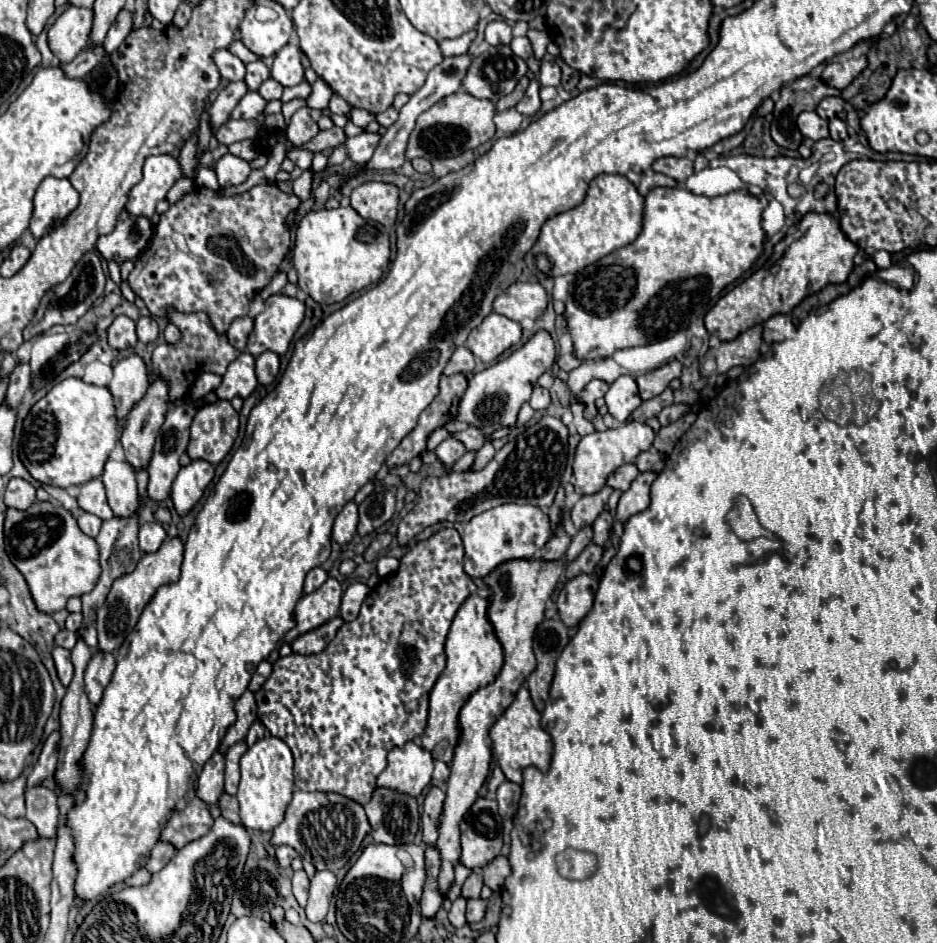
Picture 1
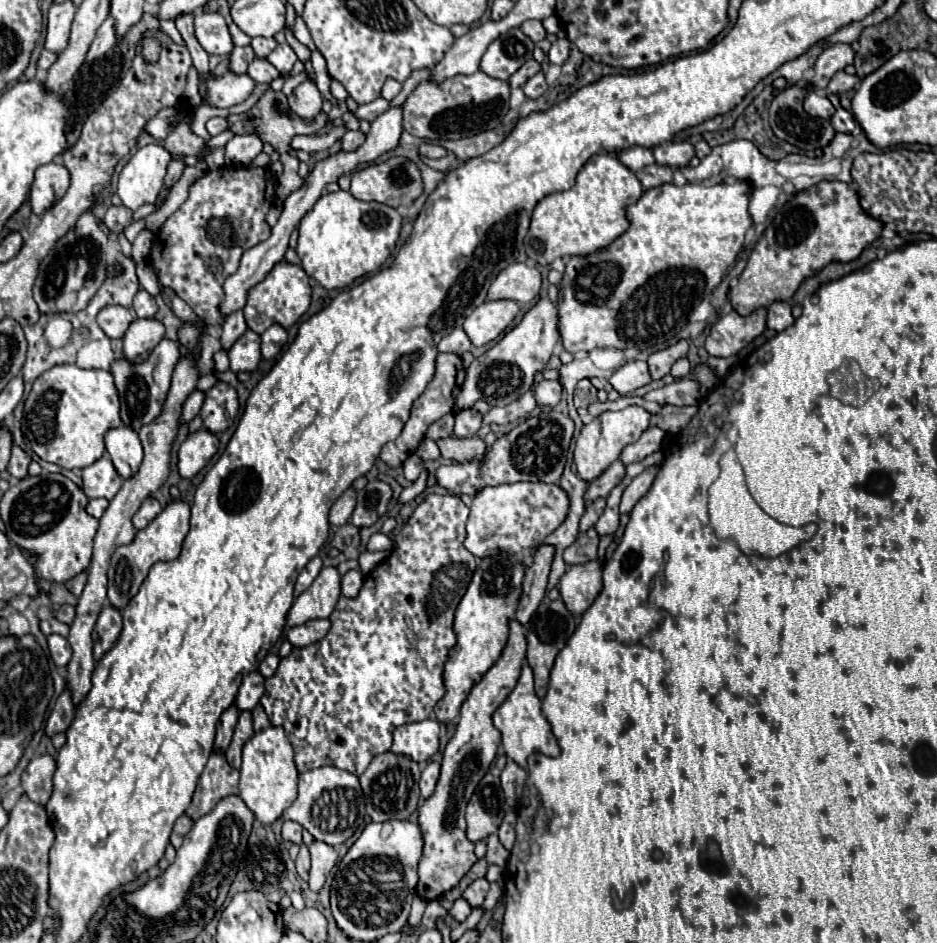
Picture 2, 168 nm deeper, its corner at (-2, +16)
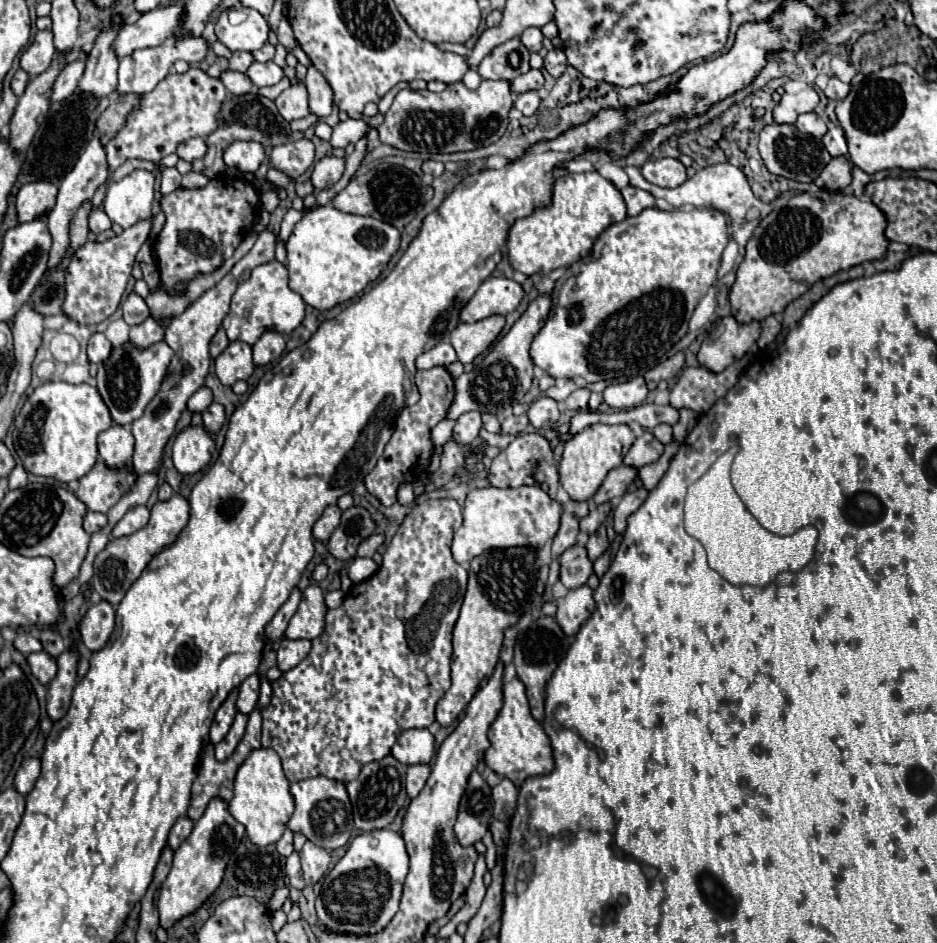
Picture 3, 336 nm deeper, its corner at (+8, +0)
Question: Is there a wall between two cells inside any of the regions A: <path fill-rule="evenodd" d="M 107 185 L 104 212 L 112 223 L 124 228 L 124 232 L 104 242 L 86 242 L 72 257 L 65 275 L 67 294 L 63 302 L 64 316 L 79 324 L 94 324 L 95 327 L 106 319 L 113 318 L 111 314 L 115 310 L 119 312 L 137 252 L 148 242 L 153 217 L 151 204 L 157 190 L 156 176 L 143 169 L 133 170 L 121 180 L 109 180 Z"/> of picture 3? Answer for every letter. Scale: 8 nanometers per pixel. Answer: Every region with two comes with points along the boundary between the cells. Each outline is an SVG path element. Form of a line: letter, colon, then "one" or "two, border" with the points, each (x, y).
A: two, border (151, 217), (141, 218), (124, 229)

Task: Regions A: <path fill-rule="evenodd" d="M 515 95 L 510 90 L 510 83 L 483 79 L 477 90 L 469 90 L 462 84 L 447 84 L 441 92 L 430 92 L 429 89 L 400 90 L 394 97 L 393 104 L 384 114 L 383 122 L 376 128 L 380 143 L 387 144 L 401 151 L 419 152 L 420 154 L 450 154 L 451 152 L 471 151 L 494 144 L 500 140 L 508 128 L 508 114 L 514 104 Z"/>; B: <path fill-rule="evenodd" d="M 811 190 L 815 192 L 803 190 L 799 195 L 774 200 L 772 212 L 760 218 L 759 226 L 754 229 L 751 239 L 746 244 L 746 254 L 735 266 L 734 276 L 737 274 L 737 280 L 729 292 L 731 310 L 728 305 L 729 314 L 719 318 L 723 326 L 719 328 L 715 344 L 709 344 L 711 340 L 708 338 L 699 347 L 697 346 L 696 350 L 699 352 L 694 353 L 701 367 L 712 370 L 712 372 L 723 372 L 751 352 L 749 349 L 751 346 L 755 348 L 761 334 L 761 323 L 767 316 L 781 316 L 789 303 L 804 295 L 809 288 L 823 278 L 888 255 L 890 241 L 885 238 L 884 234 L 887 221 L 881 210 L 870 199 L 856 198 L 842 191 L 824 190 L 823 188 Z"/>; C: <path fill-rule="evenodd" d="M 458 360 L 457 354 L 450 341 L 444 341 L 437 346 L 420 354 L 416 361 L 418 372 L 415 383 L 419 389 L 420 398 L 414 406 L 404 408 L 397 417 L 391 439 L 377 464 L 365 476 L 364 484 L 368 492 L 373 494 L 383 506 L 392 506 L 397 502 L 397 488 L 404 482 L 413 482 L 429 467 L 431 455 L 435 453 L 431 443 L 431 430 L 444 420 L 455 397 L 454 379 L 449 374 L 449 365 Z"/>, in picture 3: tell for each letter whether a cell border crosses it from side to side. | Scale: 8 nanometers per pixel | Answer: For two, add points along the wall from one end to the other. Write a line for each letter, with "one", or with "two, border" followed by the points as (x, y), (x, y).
A: one
B: two, border (729, 314), (739, 323), (756, 320), (760, 324)
C: two, border (445, 369), (441, 365), (434, 365), (418, 370)

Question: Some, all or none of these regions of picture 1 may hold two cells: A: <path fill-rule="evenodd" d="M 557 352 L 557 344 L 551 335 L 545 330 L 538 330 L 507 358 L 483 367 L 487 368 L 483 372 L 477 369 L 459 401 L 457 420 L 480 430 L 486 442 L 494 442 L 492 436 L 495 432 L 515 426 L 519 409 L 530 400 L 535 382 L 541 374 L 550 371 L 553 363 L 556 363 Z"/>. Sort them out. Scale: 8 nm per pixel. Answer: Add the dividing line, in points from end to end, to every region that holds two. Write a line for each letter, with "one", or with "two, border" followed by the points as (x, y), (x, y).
A: one

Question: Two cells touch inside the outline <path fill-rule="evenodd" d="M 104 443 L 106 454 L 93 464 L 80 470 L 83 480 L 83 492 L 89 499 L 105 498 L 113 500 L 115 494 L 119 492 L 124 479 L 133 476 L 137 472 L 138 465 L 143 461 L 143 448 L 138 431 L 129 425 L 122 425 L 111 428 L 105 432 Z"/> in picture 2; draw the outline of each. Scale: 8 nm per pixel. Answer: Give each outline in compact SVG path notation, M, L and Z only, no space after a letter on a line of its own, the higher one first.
M129 425L111 428L105 432L104 443L119 476L124 479L133 476L144 456L138 431Z
M107 454L80 470L80 474L83 480L82 490L89 499L113 500L124 482Z

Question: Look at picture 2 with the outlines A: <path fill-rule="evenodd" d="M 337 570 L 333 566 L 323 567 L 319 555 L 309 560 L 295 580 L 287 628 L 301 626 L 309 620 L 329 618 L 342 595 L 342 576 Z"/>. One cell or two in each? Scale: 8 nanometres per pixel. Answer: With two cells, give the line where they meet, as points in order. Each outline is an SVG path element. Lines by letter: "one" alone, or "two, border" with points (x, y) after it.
A: two, border (322, 566), (308, 587), (294, 599)

